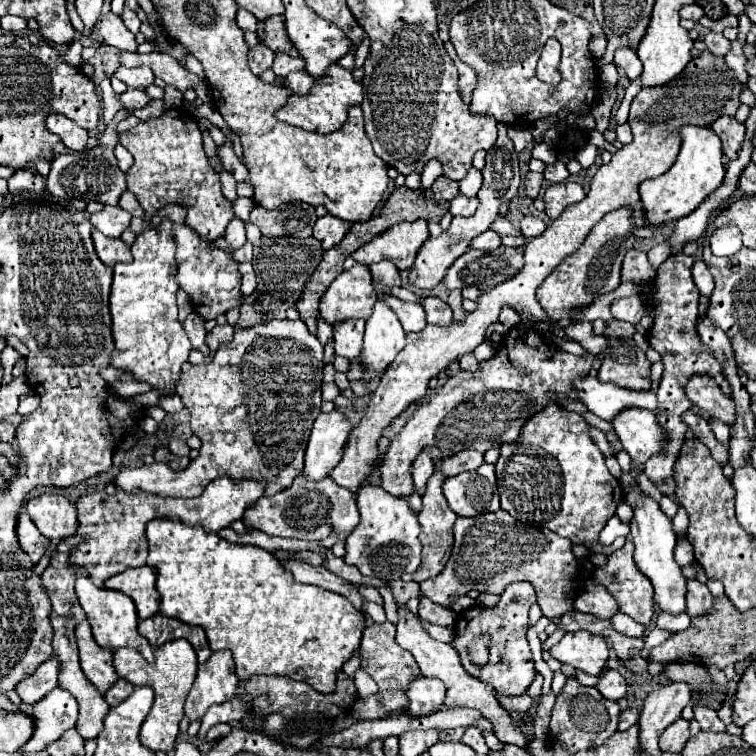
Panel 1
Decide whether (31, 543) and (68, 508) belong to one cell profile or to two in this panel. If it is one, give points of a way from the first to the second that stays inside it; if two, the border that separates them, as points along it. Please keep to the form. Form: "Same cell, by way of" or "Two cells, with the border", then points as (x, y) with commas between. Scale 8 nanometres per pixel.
Two cells, with the border (27, 511), (39, 532), (50, 541)

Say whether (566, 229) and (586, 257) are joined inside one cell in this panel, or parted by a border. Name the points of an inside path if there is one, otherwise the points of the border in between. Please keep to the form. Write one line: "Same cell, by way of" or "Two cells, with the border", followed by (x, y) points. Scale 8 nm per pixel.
Two cells, with the border (540, 286), (545, 281), (545, 278), (569, 254), (573, 254), (573, 252), (582, 248), (587, 236), (601, 222), (603, 216), (619, 209)

